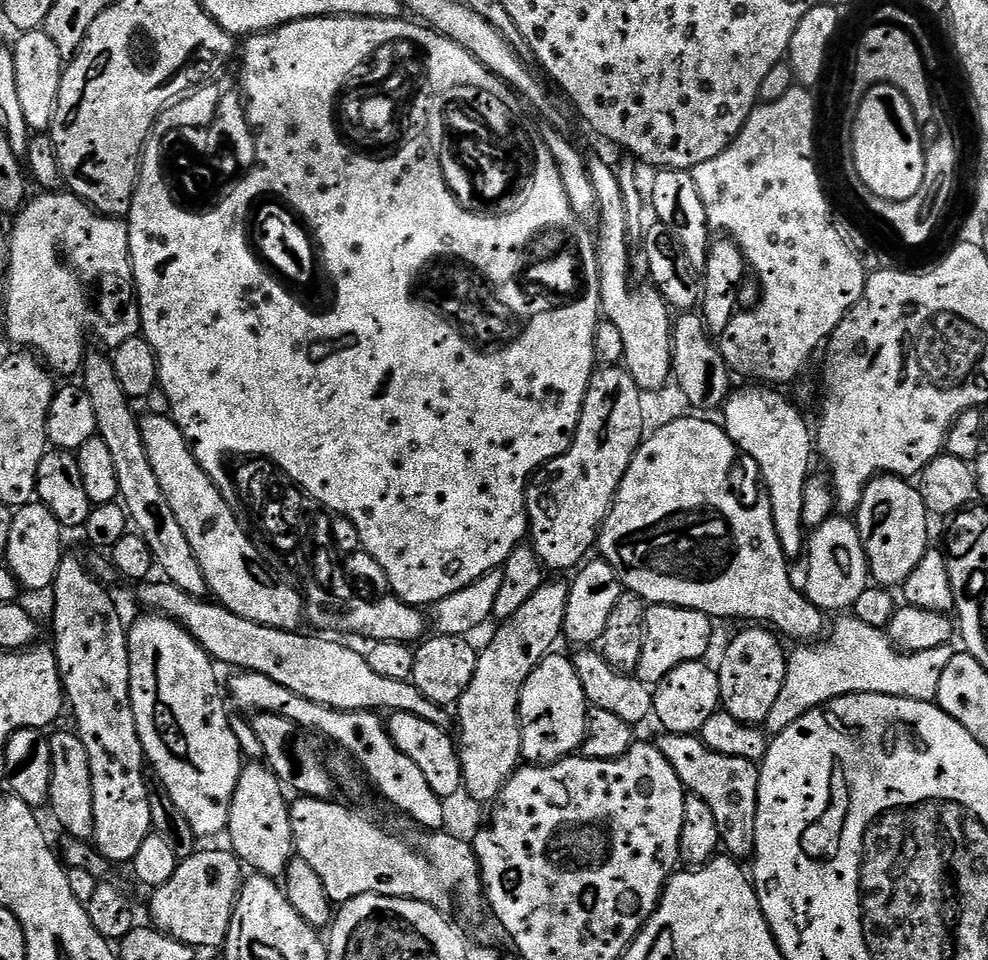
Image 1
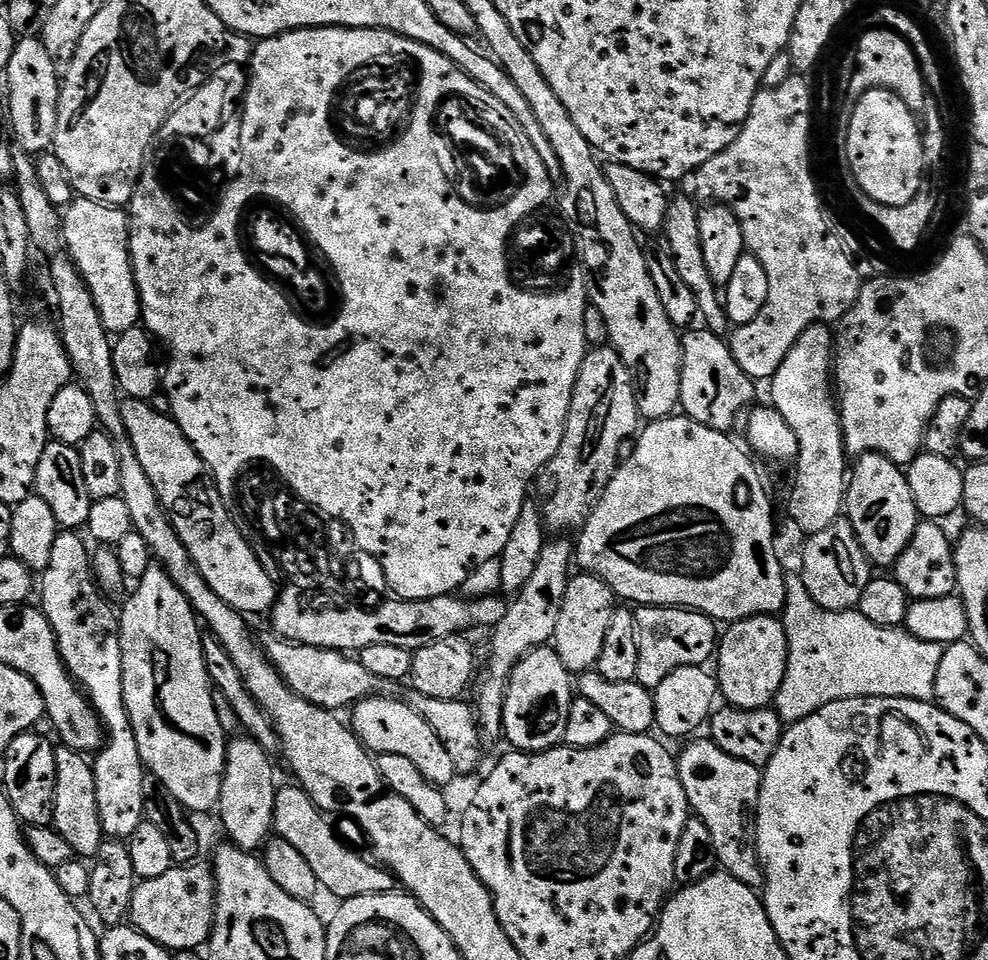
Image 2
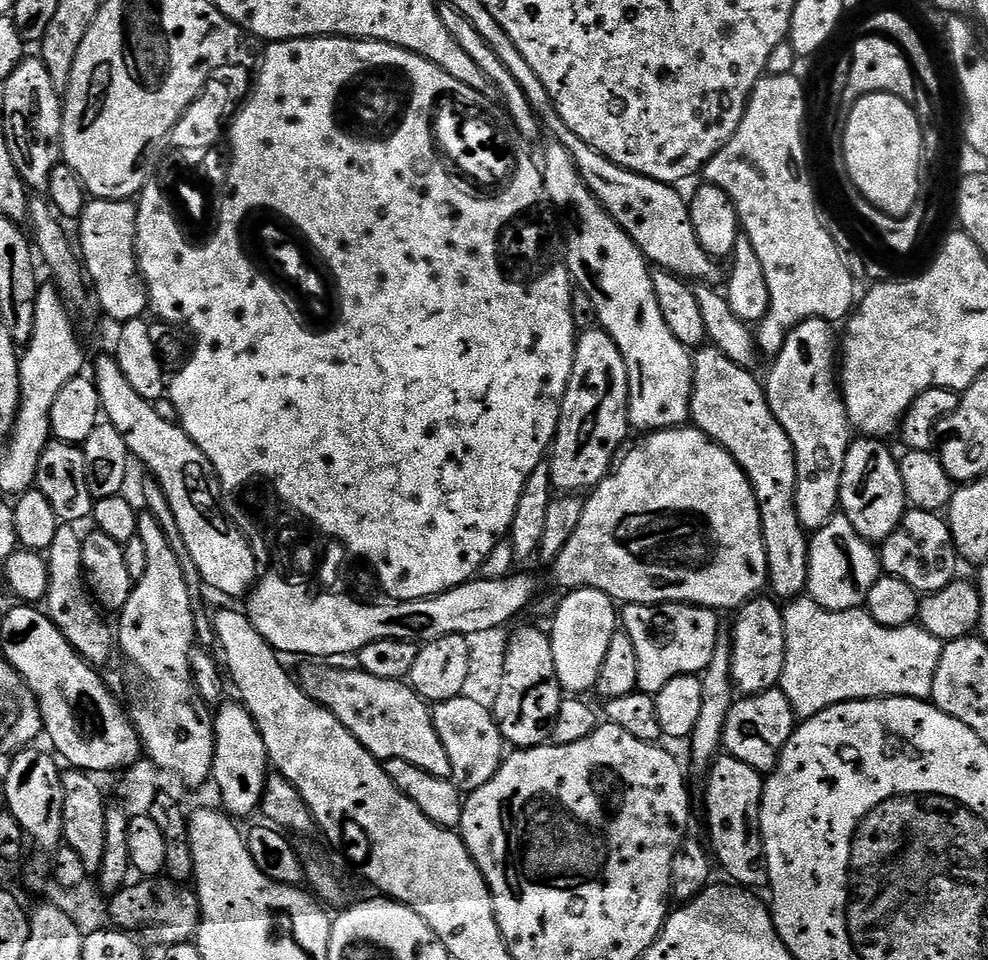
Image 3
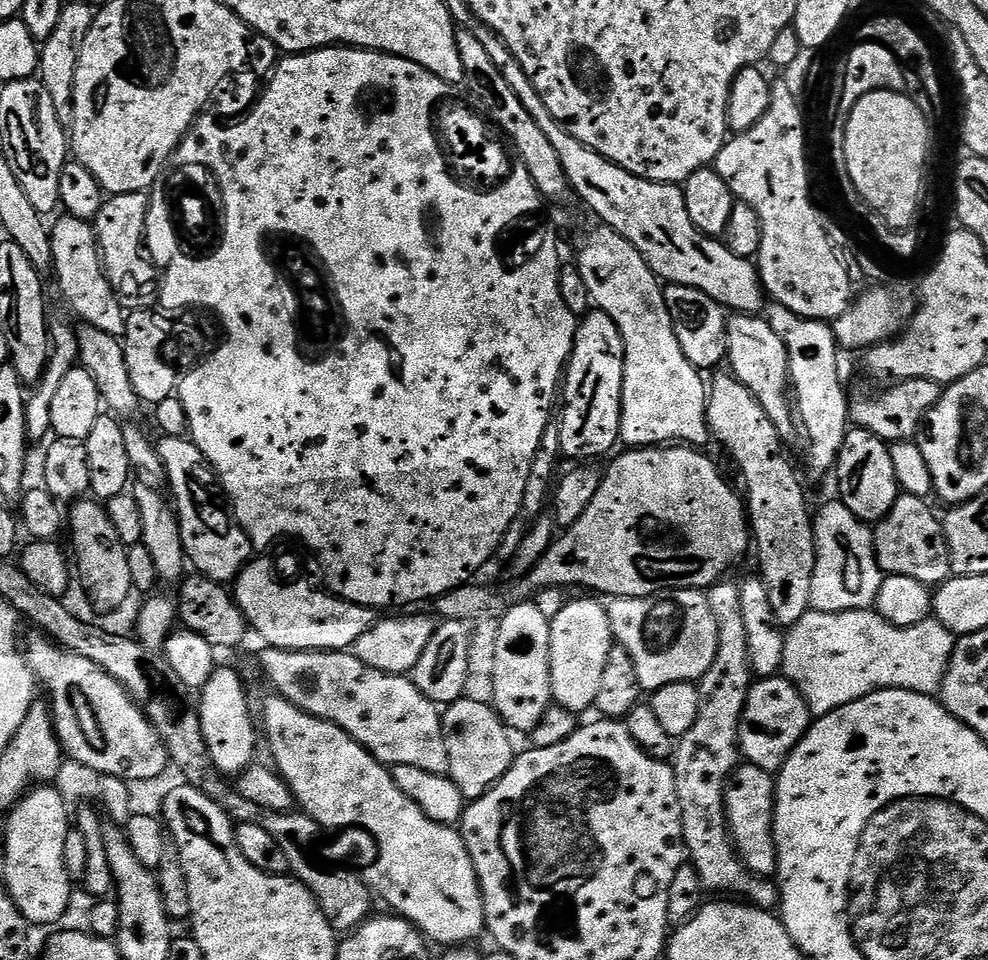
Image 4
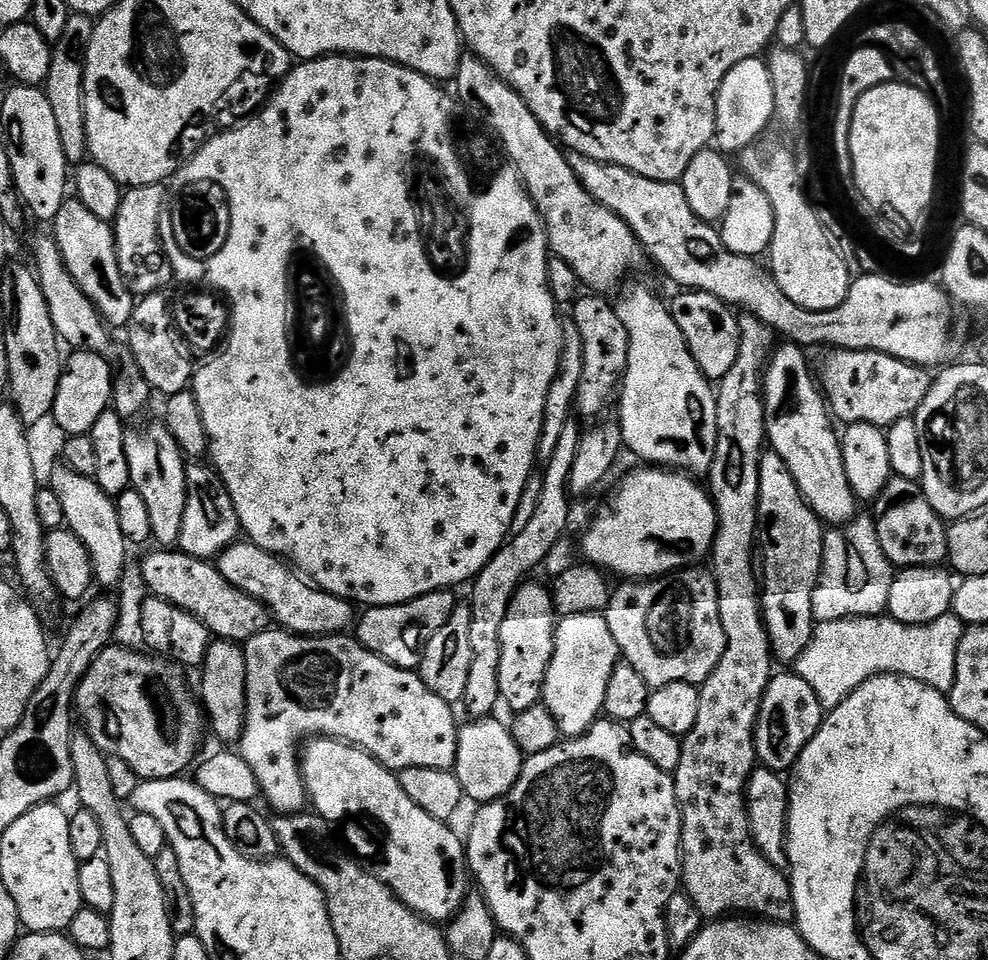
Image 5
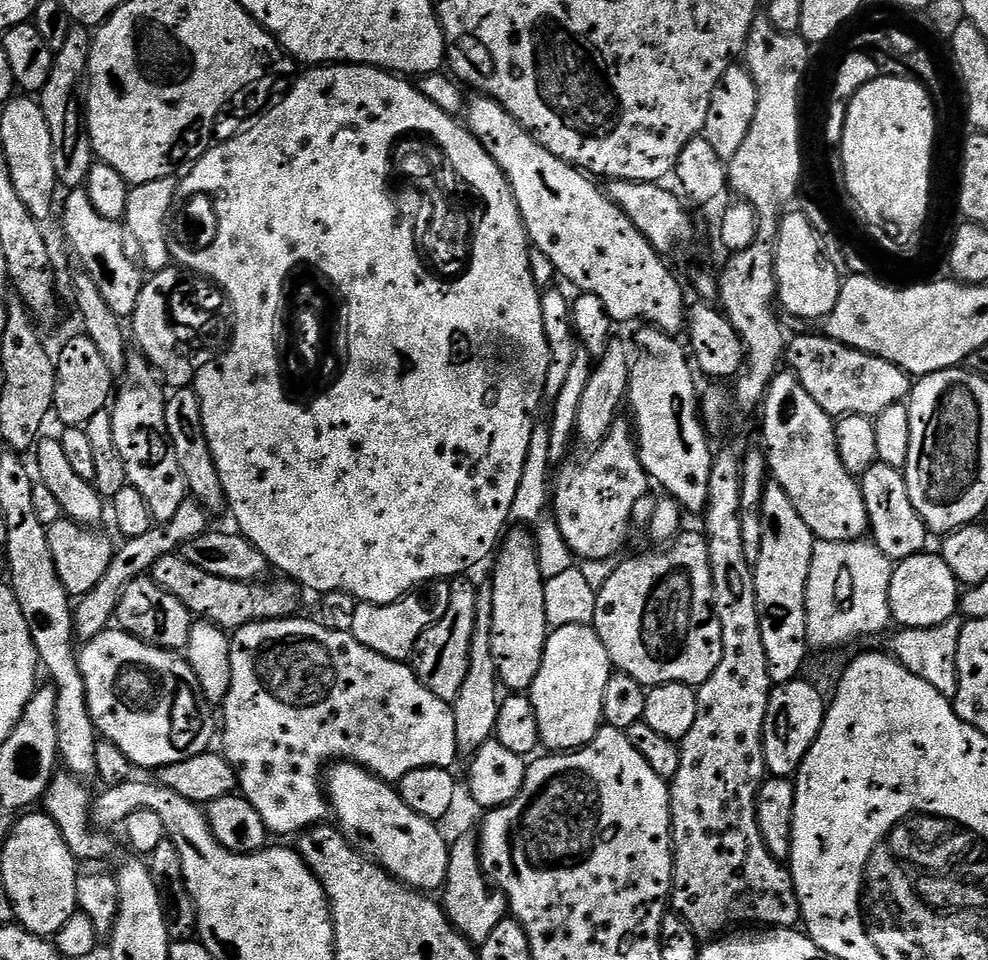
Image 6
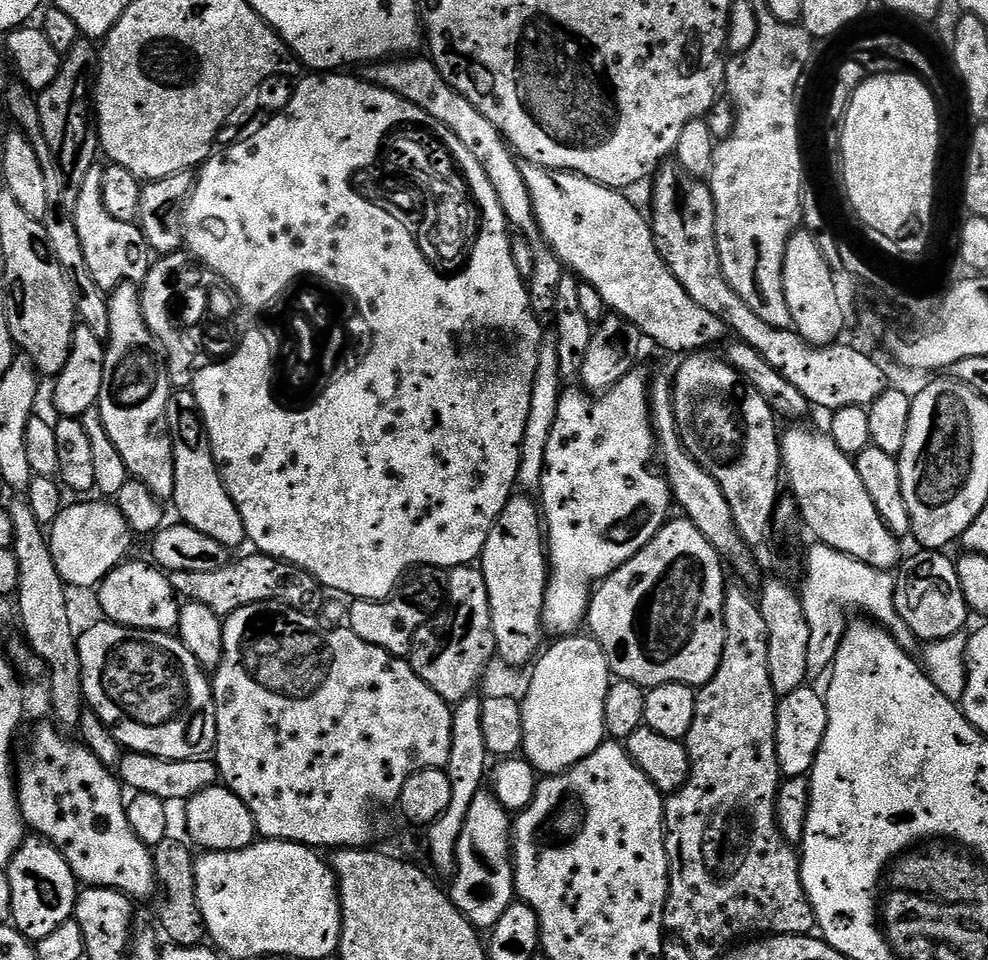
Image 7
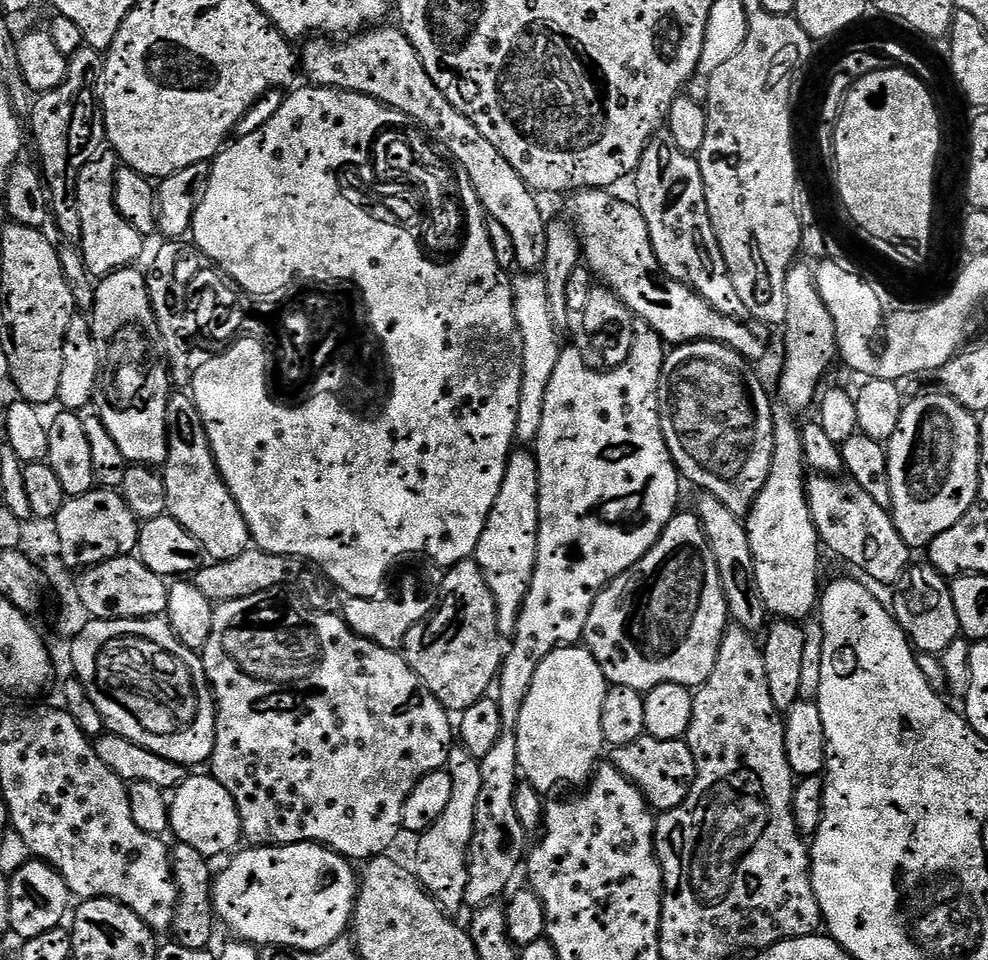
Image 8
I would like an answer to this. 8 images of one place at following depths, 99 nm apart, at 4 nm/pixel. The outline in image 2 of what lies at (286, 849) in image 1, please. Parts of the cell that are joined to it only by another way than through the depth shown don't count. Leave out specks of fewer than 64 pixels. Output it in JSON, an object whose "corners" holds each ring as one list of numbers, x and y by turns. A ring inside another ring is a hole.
{"corners":[[233,739,228,745,228,761,224,767,218,813,220,812,220,820,232,839,229,841,243,852,255,853,267,845,274,832,274,804,278,783,276,784,276,772,272,769,273,757,270,753,258,741,243,739]]}

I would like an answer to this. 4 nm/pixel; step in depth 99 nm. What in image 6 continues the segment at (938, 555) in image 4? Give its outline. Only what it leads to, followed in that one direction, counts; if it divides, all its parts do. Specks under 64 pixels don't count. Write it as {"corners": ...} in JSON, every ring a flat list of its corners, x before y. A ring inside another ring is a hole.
{"corners":[[877,462,859,477,858,483,868,511,871,543,893,562,921,555,927,549,924,547,928,544,930,533,918,510,914,510,914,502,910,502,910,490,906,490,903,471,889,464]]}

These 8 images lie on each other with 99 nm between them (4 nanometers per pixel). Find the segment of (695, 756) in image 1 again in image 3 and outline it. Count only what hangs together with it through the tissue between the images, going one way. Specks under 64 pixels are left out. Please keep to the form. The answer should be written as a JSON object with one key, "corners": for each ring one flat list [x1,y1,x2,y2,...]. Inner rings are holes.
{"corners":[[724,754,713,763,710,769,712,785,708,788,708,824,712,827,711,849,715,859,728,871,727,879,748,890,760,890,769,883,768,866,764,852,764,838,761,835,761,808,764,805,765,777,754,766,746,766,738,758]]}

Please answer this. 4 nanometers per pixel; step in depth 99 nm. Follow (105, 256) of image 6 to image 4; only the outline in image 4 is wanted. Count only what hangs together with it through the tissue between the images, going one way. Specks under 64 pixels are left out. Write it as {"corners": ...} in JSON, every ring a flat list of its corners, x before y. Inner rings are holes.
{"corners":[[67,214,61,215,61,220,51,225,52,234,52,268,56,276,60,279,60,292,64,295,64,300,77,312,83,323,93,324,98,330,106,334,120,338,124,335,124,325,126,319,126,308,116,291,113,290,108,275,104,273,104,262,102,259,102,249,96,238,95,227,89,221,80,220,76,216]]}

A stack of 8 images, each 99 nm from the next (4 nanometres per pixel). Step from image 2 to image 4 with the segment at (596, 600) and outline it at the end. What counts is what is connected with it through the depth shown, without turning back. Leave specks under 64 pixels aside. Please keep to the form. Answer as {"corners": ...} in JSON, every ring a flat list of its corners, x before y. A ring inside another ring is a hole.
{"corners":[[572,600,552,621,552,698,559,707,583,714,595,705,602,673,614,647,608,609,596,600]]}

